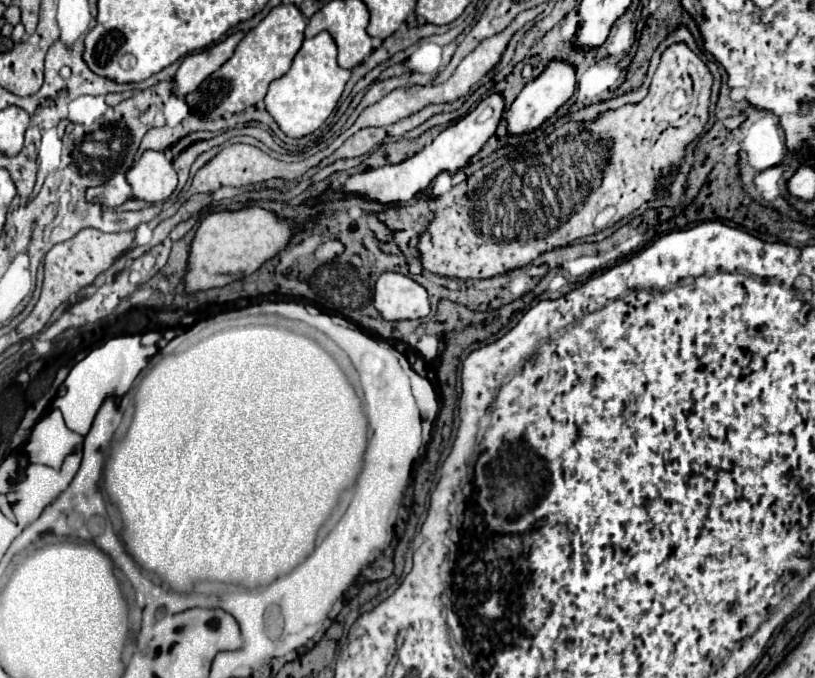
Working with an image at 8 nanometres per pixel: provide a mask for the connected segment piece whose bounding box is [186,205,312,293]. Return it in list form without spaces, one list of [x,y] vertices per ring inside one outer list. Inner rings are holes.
[[[258,205],[242,207],[238,211],[218,211],[210,213],[198,227],[192,241],[192,253],[188,257],[188,275],[186,291],[204,291],[212,287],[224,287],[232,281],[244,279],[246,275],[260,269],[268,259],[284,251],[290,239],[304,231],[310,217],[284,219],[274,211],[262,209]]]

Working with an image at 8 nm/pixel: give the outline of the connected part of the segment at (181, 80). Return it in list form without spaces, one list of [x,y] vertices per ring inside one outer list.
[[[238,31],[238,33],[228,35],[222,43],[212,45],[206,53],[192,53],[192,55],[188,55],[182,61],[182,65],[180,65],[180,69],[178,69],[176,77],[174,77],[174,85],[176,85],[174,91],[176,91],[176,95],[184,99],[210,73],[220,69],[232,57],[232,53],[234,53],[236,45],[242,41],[242,37],[244,37],[244,33]]]

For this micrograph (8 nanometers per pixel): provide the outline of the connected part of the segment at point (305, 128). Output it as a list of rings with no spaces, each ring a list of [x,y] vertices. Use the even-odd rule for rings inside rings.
[[[318,33],[316,37],[302,43],[288,73],[270,83],[264,99],[266,111],[288,137],[304,137],[316,131],[330,117],[348,79],[350,71],[342,69],[336,63],[334,39],[330,37],[330,33]]]

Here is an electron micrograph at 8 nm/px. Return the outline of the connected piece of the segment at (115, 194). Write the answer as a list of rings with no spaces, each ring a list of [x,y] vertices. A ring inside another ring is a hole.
[[[114,175],[102,185],[86,189],[88,203],[98,203],[102,207],[118,207],[130,197],[132,197],[132,189],[124,179],[124,175]]]

